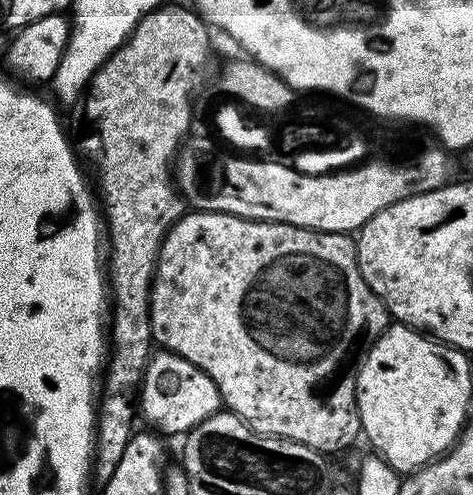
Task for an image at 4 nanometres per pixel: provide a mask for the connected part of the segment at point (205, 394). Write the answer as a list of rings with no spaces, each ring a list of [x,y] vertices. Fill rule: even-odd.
[[[158,349],[149,359],[145,367],[143,381],[139,387],[139,410],[145,413],[149,422],[158,426],[162,435],[178,434],[184,436],[203,420],[218,413],[223,403],[221,393],[216,384],[198,366],[173,354],[170,350]]]

